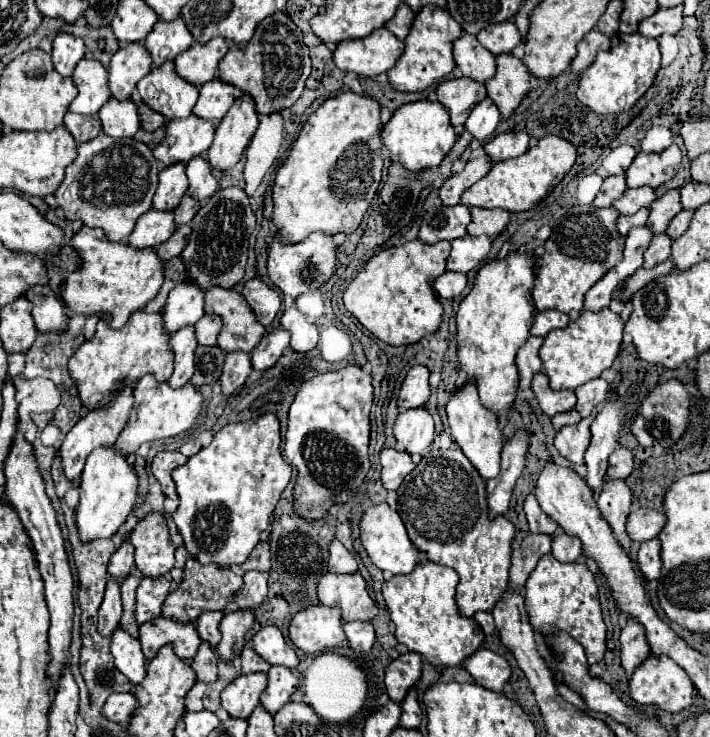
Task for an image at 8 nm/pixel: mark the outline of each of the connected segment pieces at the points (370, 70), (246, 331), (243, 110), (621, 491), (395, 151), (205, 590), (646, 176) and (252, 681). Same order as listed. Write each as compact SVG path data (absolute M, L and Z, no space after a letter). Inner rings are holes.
M379 28L367 38L343 40L333 52L339 70L359 76L379 76L395 66L404 51L404 42L397 40L387 28Z
M211 288L205 292L205 312L217 314L223 322L217 336L217 346L223 352L247 352L253 348L265 334L265 328L255 320L251 308L235 290Z
M239 96L225 118L215 126L215 140L207 150L211 170L227 170L235 166L251 142L259 124L259 114L253 108L253 98Z
M605 480L603 490L599 494L599 510L603 518L611 524L613 534L617 536L619 544L629 552L631 540L625 532L625 522L631 508L631 488L625 484L625 480Z
M417 100L411 104L403 104L393 112L391 120L383 126L381 140L391 156L399 160L407 170L425 170L441 164L455 142L455 132L449 122L449 112L441 102Z
M189 558L185 564L185 576L183 582L177 586L175 592L171 592L163 604L163 616L171 618L175 622L187 624L195 622L201 612L207 610L225 610L231 602L233 596L241 590L241 576L237 576L231 568L219 568L217 564L199 564L195 558Z
M675 142L661 152L651 152L651 154L639 152L631 162L631 166L627 168L627 186L659 188L661 184L665 184L675 176L679 164L681 164L681 150Z
M263 672L247 674L235 678L223 692L221 692L221 706L233 718L247 720L255 706L259 706L259 696L267 686L267 676Z

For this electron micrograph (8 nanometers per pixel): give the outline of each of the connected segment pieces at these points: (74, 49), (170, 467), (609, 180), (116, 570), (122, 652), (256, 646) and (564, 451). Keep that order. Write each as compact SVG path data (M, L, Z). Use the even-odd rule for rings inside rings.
M57 34L53 40L53 64L61 76L71 76L77 62L85 56L83 40L73 34Z
M163 450L159 452L153 462L151 462L151 472L153 476L159 480L161 484L161 490L167 498L171 500L177 500L177 492L175 492L175 482L171 478L171 472L177 468L177 466L183 466L187 462L187 458L181 454L181 452L169 452L169 450Z
M619 174L619 176L607 176L603 180L603 186L597 194L597 198L593 200L593 206L595 208L605 208L605 206L611 206L613 200L617 200L623 192L625 192L625 176Z
M125 540L117 552L111 556L111 562L109 562L109 576L117 578L117 580L123 580L131 568L135 566L135 560L133 560L133 544L129 540Z
M117 628L111 636L111 654L115 658L115 666L133 682L139 684L145 678L145 656L141 652L139 638L129 636L123 628Z
M265 626L259 632L255 632L251 644L253 644L253 650L269 664L279 664L291 670L297 668L299 664L295 650L285 642L277 626Z
M594 409L592 413L583 418L579 424L575 426L565 426L561 428L557 434L555 434L555 448L559 450L559 454L575 464L583 464L583 456L585 456L585 450L589 446L589 440L591 440L591 432L589 432L589 426L591 426L593 420L597 416L597 410Z

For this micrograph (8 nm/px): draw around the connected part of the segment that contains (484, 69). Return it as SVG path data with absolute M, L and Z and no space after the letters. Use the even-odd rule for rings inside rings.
M463 34L453 42L455 64L463 72L463 76L473 78L477 82L487 82L495 74L495 56L485 50L475 36Z

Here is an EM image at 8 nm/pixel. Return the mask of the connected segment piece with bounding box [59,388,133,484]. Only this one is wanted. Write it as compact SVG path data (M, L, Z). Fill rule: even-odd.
M123 388L117 396L117 400L105 408L99 408L99 410L93 410L93 412L87 412L85 418L81 418L71 430L69 434L65 436L61 448L59 448L59 456L61 456L61 466L63 466L63 474L69 482L77 484L77 478L81 476L81 470L85 466L85 460L87 456L91 454L91 450L99 448L99 446L113 446L121 428L125 428L125 422L127 422L127 416L129 416L129 410L131 410L131 404L133 404L133 388Z

